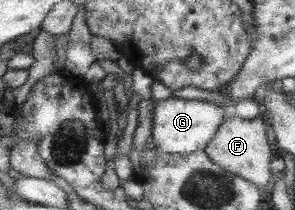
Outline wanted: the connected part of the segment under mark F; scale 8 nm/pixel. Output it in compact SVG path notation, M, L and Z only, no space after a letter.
M228 116L221 126L220 133L206 150L214 162L262 188L266 188L272 182L272 176L274 176L272 158L275 157L275 151L276 149L270 144L267 122L262 120L262 116L254 120L244 120L240 116Z

